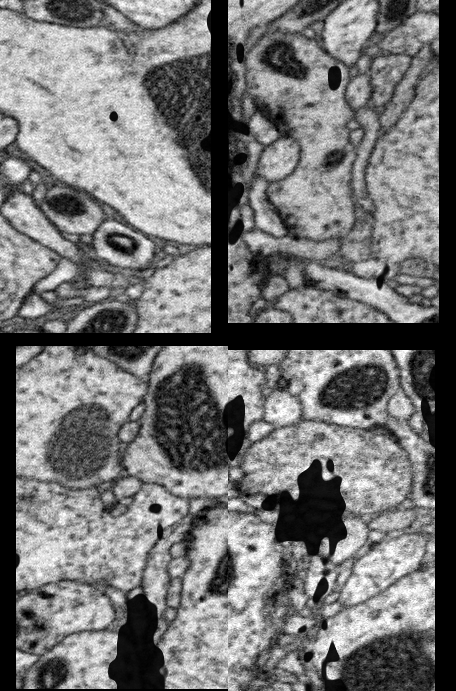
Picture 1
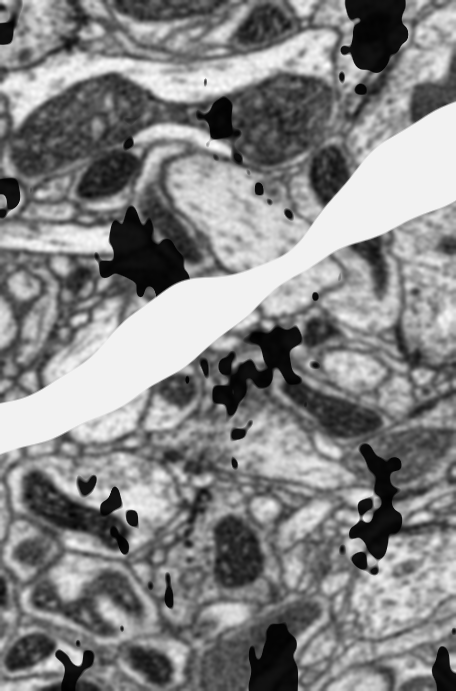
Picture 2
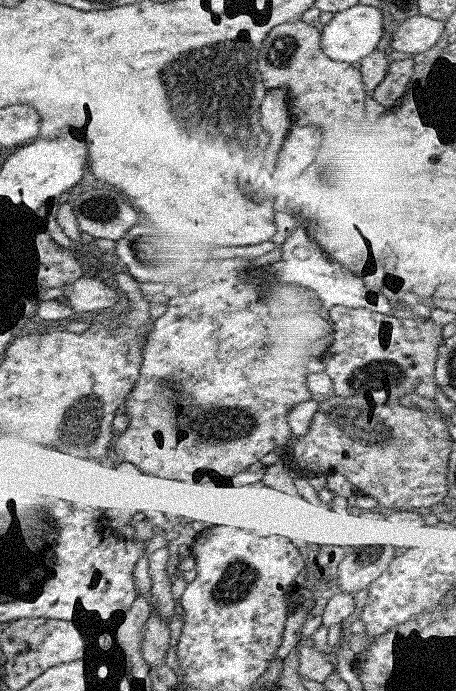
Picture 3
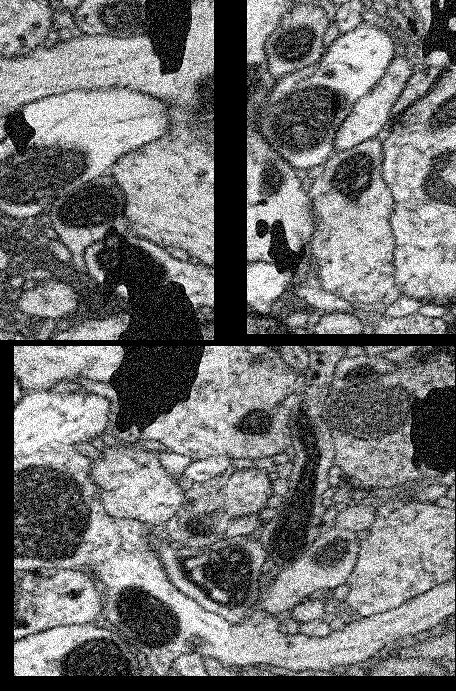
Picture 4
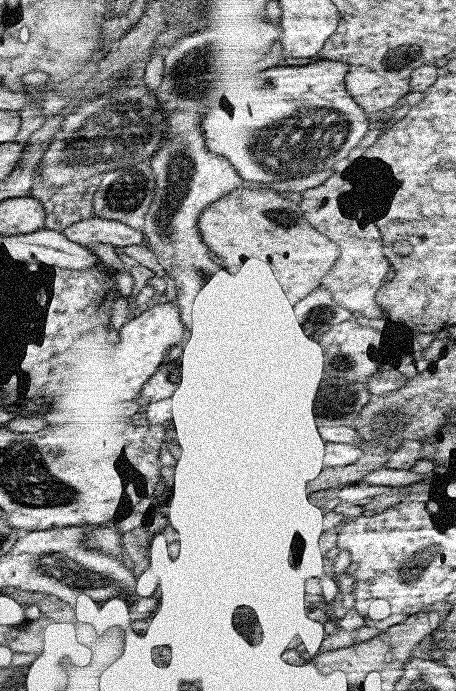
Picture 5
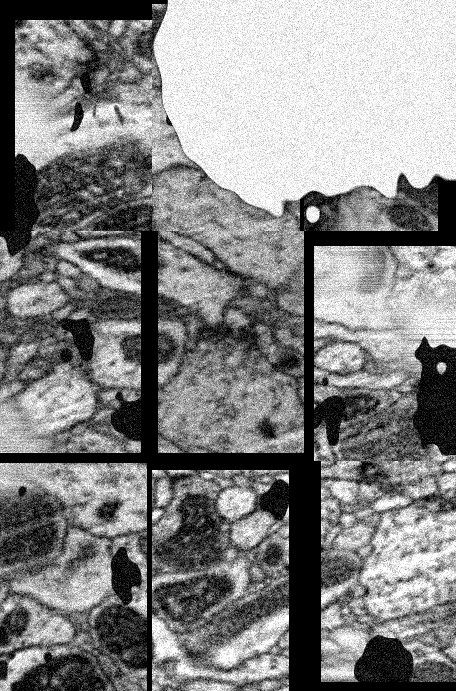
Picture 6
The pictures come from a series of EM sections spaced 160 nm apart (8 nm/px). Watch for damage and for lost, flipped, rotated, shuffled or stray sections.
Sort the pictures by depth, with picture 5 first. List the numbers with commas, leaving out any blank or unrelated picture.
5, 2, 6, 4, 3, 1

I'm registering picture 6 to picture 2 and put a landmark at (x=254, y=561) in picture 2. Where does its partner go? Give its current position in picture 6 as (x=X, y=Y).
(x=225, y=543)

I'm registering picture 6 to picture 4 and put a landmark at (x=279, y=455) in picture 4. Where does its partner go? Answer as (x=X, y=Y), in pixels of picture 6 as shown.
(x=265, y=479)

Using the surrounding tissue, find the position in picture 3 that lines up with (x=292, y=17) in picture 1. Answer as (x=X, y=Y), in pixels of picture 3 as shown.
(x=302, y=21)

